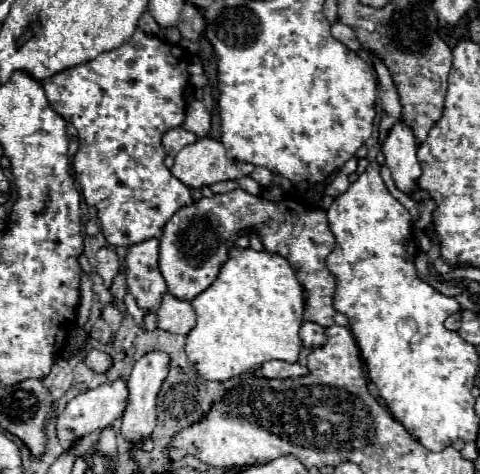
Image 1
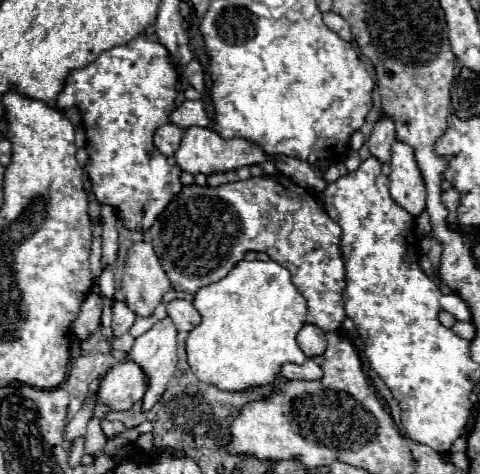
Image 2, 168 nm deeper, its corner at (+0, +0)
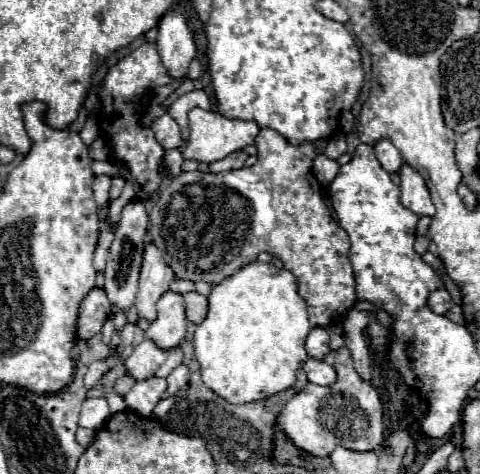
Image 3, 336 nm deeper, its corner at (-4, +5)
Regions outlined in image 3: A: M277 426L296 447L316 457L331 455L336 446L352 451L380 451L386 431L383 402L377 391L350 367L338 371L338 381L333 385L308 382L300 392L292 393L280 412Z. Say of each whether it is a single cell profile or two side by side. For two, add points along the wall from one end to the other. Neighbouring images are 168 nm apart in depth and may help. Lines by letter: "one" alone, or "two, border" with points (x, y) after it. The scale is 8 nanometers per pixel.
A: one

